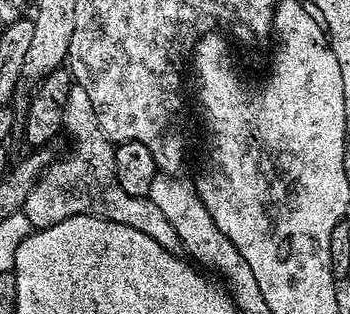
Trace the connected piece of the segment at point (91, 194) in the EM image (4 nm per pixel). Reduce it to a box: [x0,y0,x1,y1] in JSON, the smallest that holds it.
[23,103,182,254]

